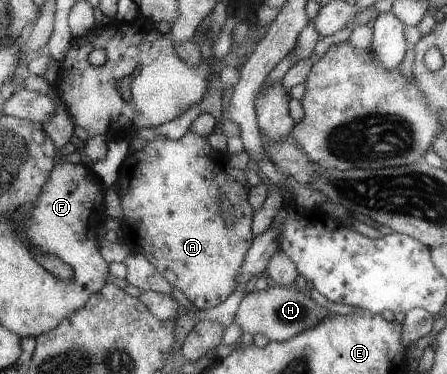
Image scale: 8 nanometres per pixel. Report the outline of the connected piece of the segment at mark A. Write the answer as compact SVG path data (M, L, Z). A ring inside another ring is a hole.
M186 131L176 141L162 135L135 152L130 152L121 162L120 176L114 189L121 202L123 218L119 225L123 231L120 244L126 245L130 253L144 255L160 276L170 286L178 289L178 297L184 304L203 310L216 306L230 295L235 286L235 276L244 258L245 250L251 248L253 234L251 222L254 212L246 201L249 185L244 169L234 170L228 154L214 150L206 137L198 137ZM220 192L228 198L235 218L234 226L228 230L218 212L217 198Z

